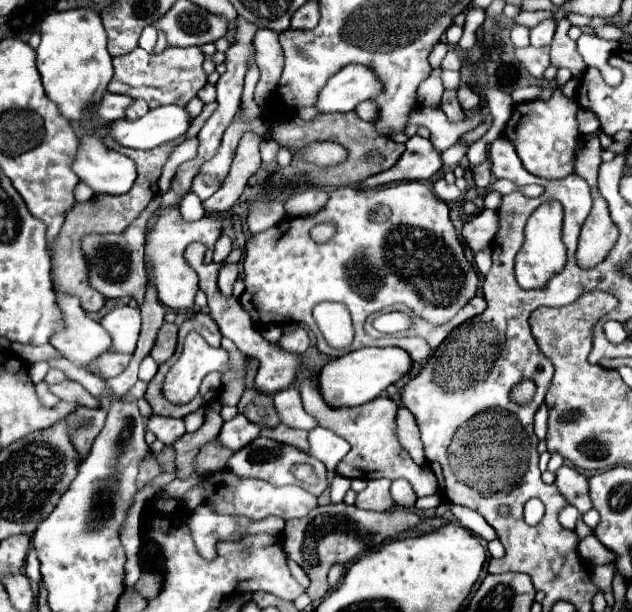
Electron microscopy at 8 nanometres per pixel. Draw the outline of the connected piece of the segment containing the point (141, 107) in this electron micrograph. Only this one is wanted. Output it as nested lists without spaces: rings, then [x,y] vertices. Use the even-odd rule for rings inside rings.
[[[136,100],[136,102],[126,110],[126,118],[128,118],[128,120],[136,120],[136,118],[142,118],[146,112],[148,112],[146,102],[144,102],[144,100]]]

